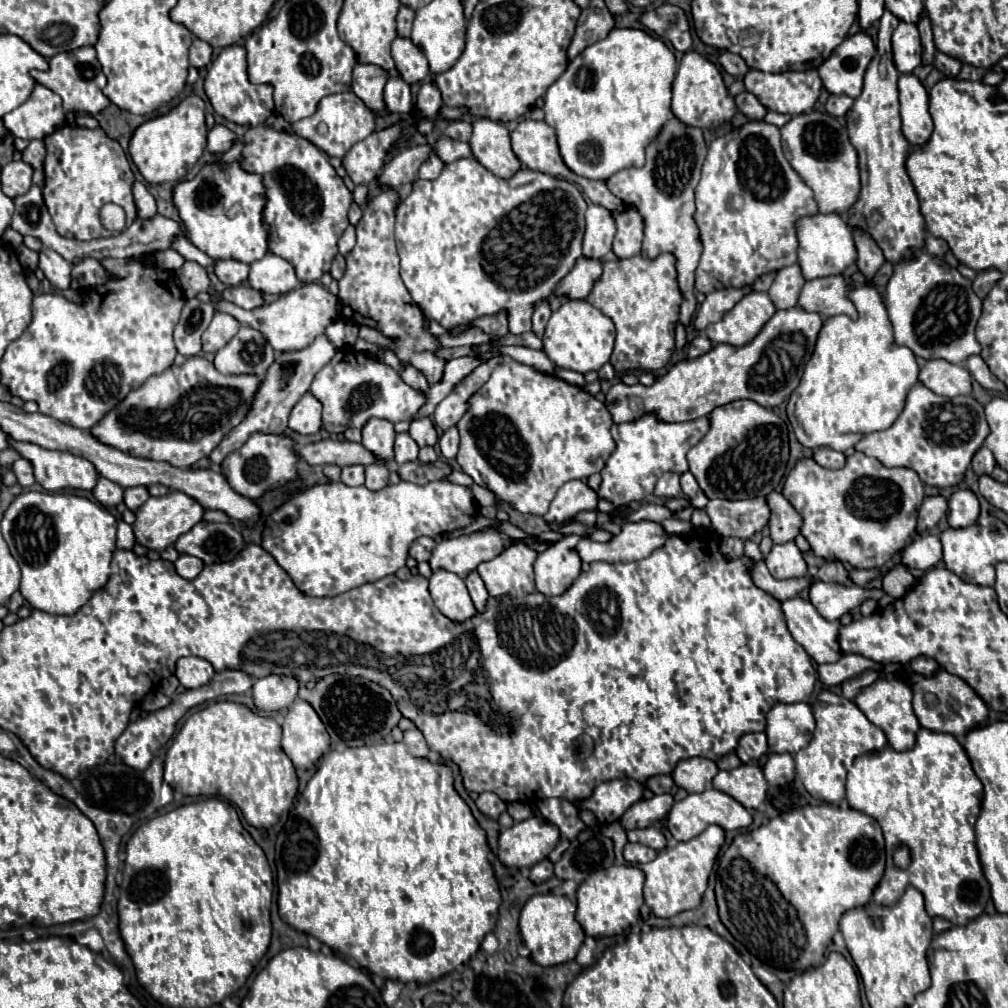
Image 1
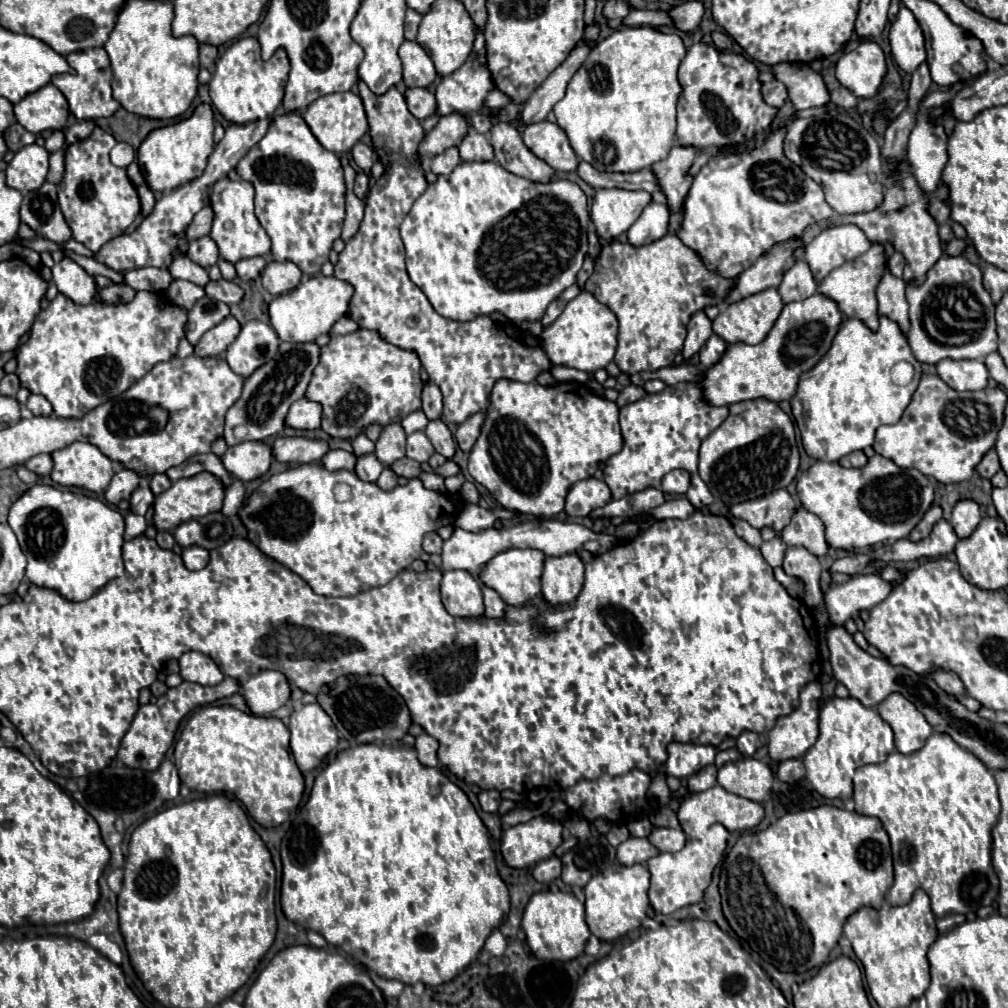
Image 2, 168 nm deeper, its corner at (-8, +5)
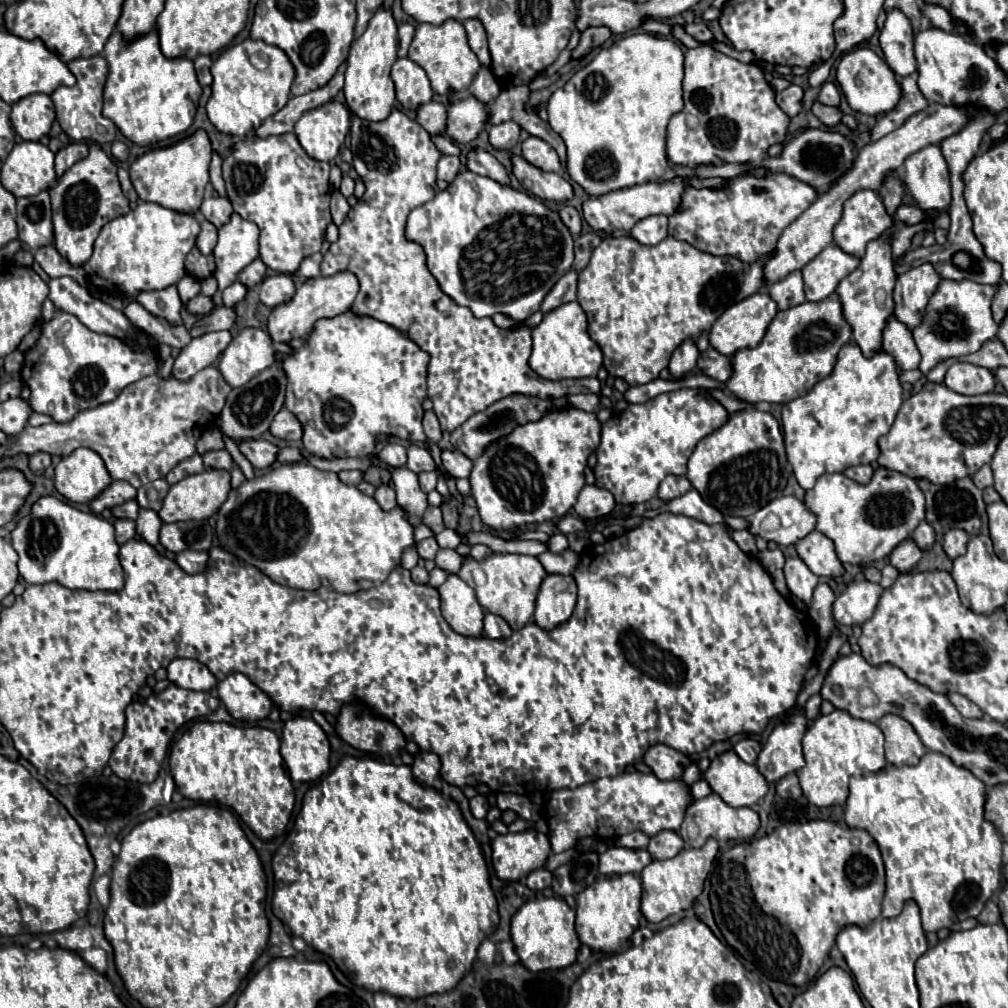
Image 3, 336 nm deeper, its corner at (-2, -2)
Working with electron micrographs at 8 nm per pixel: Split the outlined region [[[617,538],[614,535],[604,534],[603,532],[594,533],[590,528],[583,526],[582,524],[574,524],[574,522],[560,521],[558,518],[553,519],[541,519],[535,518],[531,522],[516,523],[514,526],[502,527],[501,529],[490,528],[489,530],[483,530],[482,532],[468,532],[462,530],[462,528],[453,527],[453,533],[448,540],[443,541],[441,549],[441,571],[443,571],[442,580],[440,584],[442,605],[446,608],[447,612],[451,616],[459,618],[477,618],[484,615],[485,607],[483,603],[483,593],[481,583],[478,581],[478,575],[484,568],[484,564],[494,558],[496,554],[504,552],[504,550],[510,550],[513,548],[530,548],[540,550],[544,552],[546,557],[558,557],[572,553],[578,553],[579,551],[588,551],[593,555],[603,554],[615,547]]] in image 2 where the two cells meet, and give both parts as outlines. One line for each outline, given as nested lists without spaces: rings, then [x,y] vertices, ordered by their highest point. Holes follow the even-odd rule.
[[[535,518],[531,522],[516,523],[514,526],[502,527],[501,529],[490,528],[482,532],[468,532],[462,528],[453,527],[453,533],[448,540],[443,541],[441,549],[441,571],[466,570],[478,580],[484,564],[494,558],[496,554],[513,548],[530,548],[544,552],[546,557],[558,557],[579,551],[588,551],[593,555],[603,554],[615,547],[617,538],[614,535],[603,532],[594,533],[590,528],[574,522],[560,521],[558,518],[541,519]]]
[[[466,570],[443,571],[440,591],[442,605],[451,616],[470,619],[484,615],[481,583]]]

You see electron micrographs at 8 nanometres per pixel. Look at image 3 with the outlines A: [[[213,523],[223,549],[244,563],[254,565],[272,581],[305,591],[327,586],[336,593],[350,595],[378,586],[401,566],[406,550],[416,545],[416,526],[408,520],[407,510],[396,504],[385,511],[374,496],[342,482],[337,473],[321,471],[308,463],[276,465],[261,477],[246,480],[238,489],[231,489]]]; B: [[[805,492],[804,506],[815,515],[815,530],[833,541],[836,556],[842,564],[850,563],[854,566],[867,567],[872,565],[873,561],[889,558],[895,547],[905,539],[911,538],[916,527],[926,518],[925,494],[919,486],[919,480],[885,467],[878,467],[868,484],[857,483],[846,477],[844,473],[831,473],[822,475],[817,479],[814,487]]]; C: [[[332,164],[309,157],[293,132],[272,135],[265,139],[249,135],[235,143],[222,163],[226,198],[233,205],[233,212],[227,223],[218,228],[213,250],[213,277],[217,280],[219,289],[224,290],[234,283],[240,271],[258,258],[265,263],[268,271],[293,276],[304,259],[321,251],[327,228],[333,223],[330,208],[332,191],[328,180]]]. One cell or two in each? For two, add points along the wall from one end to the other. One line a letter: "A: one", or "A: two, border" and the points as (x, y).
A: one
B: one
C: two, border (233, 212), (237, 212), (244, 218), (251, 220), (257, 226), (259, 231), (259, 257)

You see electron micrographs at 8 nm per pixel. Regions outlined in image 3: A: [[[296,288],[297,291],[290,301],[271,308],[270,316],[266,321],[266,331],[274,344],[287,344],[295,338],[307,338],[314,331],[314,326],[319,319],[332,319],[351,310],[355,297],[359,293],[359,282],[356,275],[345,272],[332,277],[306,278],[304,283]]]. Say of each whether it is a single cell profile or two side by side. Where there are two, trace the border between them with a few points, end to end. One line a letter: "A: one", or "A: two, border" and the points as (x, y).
A: one

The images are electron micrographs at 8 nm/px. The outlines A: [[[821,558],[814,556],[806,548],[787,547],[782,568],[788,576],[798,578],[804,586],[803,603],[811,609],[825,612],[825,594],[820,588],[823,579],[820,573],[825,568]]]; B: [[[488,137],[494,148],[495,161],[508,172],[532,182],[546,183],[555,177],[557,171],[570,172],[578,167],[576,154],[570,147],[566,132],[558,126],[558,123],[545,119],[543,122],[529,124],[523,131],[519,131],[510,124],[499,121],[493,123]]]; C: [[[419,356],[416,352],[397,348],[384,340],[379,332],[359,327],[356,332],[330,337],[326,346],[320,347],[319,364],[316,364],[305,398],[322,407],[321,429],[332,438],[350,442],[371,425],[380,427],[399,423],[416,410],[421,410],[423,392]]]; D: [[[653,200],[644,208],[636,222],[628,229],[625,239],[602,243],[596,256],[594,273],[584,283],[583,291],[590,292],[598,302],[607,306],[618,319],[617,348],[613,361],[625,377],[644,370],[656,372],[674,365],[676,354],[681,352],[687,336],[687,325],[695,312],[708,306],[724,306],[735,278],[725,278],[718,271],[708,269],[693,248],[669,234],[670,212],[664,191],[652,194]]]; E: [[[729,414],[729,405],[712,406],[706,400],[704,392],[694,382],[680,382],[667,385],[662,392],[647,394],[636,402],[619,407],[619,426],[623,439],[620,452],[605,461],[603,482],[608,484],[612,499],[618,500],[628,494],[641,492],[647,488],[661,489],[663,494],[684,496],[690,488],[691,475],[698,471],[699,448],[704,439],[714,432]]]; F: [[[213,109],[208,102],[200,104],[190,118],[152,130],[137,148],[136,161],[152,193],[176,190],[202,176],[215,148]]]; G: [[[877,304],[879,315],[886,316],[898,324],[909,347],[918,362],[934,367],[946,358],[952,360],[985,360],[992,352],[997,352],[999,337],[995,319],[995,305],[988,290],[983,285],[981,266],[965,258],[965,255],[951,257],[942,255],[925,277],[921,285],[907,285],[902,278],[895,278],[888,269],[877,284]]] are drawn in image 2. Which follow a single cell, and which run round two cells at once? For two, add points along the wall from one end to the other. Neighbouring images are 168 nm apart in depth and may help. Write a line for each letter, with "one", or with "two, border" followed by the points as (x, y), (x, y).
A: one
B: two, border (521, 131), (523, 143), (556, 171)
C: one
D: two, border (668, 234), (666, 233), (650, 243), (637, 246), (629, 243), (625, 238)
E: two, border (691, 474), (685, 469), (671, 469), (661, 478), (661, 488)
F: one
G: two, border (907, 285), (904, 291), (908, 304), (910, 323), (907, 336)

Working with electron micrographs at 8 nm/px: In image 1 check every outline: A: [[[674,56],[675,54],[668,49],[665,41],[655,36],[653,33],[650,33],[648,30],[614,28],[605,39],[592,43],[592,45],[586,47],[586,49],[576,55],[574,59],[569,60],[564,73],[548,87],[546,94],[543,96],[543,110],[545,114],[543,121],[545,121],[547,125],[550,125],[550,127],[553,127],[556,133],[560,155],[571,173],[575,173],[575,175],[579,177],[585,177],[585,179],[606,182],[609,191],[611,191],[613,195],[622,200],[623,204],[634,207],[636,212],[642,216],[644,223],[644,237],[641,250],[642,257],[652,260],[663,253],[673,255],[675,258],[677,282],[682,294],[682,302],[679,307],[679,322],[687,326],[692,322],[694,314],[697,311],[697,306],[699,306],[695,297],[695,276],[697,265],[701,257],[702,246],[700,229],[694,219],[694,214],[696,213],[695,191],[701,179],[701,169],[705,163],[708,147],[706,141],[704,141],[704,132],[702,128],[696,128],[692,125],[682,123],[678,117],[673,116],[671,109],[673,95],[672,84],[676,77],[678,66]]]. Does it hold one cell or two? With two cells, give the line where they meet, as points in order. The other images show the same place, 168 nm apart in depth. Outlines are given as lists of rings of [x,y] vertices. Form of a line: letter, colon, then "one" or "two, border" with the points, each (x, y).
A: two, border (672, 115), (645, 147), (644, 163), (641, 167), (622, 168), (611, 174), (604, 181)

